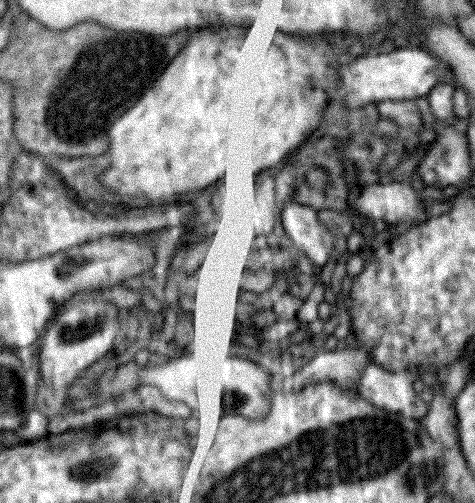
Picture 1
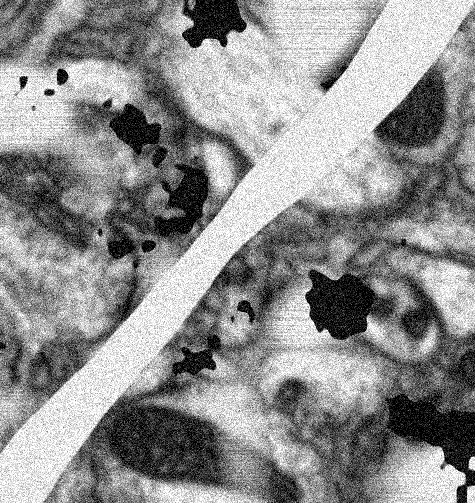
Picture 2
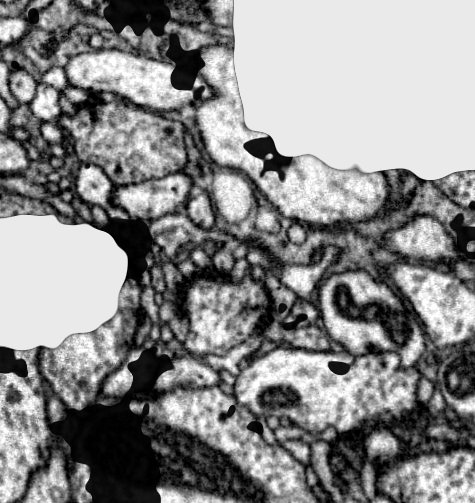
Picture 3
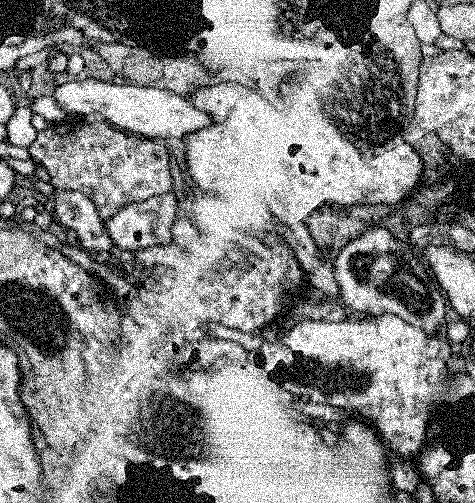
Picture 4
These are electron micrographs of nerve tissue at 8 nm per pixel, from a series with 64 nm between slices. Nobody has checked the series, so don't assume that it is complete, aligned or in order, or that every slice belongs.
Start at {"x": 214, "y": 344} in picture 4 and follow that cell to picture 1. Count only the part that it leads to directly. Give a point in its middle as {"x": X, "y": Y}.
{"x": 345, "y": 367}

